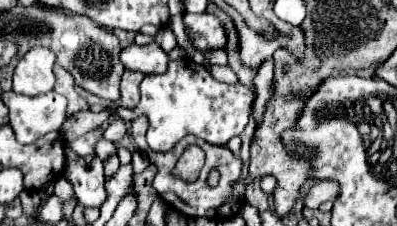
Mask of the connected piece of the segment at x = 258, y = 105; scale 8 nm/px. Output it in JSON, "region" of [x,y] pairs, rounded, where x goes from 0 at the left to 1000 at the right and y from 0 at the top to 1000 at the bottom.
{"region":[[[670,261],[665,296],[645,314],[645,341],[640,341],[640,385],[645,385],[645,456],[640,456],[640,535],[645,535],[645,562],[660,544],[660,509],[665,509],[665,482],[670,482],[670,456],[675,438],[685,438],[685,332],[690,323],[690,270],[685,261]]]}

